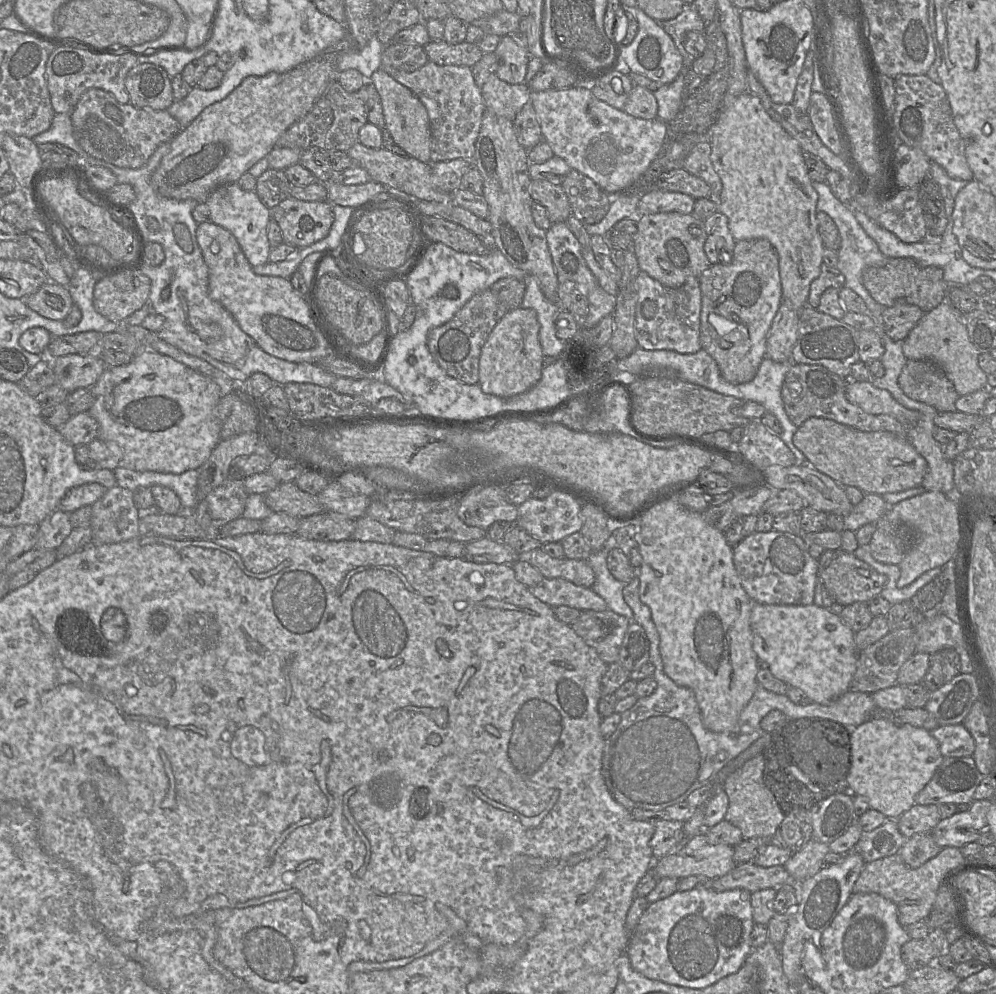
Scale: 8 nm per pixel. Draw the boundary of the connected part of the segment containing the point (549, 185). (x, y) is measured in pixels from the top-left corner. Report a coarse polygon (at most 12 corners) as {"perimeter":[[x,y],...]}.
{"perimeter":[[532,180],[530,194],[546,208],[551,223],[572,214],[561,185]]}

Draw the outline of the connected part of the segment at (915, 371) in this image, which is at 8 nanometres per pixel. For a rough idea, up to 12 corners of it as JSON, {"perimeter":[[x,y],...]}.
{"perimeter":[[907,360],[899,387],[938,412],[955,412],[960,397],[944,371]]}

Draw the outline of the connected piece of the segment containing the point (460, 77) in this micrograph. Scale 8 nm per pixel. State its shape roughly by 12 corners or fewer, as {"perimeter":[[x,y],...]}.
{"perimeter":[[471,67],[384,70],[425,106],[429,163],[472,160],[486,106]]}

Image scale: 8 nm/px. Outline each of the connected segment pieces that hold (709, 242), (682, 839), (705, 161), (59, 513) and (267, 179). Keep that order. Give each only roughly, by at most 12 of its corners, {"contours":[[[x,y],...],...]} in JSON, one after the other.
{"contours":[[[721,212],[704,221],[709,262],[730,263],[736,241]],[[661,819],[650,840],[654,861],[680,851],[683,823]],[[709,142],[697,143],[683,168],[710,186],[718,204],[722,183],[711,163]],[[57,509],[40,524],[35,549],[57,550],[72,530]],[[268,168],[256,178],[255,191],[272,209],[289,197],[283,170]]]}

